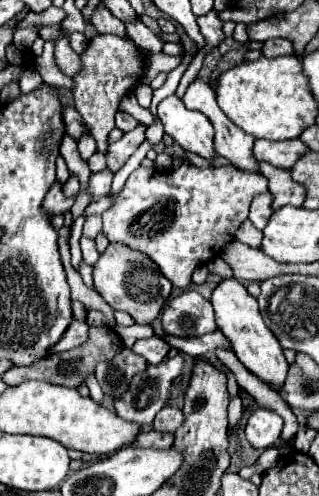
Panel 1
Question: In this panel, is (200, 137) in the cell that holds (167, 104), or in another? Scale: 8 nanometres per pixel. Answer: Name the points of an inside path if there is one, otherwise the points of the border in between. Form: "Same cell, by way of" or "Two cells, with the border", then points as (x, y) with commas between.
Same cell, by way of (183, 124)

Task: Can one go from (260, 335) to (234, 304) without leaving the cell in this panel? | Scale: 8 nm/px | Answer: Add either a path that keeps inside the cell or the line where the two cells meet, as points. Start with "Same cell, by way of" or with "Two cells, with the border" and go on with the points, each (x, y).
Same cell, by way of (261, 334)

